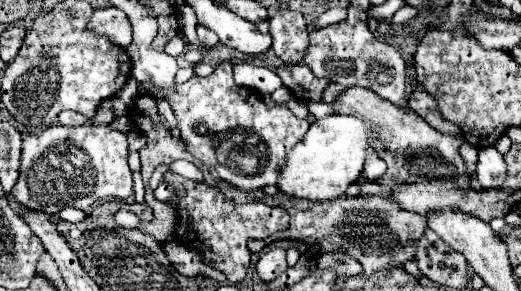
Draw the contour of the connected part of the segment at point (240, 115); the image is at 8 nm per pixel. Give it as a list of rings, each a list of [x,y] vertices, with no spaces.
[[[221,62],[207,78],[191,78],[167,92],[147,82],[137,86],[139,94],[167,100],[177,116],[177,128],[181,130],[187,150],[199,158],[215,178],[221,178],[243,192],[277,184],[287,150],[291,150],[309,130],[309,120],[299,120],[285,106],[269,108],[255,90],[237,86],[233,82],[231,62]]]

